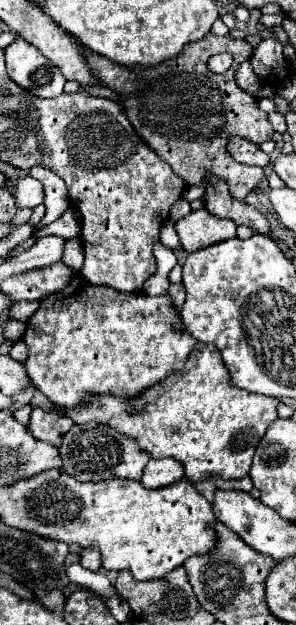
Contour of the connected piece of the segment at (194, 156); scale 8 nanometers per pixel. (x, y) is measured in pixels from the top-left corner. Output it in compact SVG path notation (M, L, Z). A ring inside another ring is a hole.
M210 32L206 38L186 44L178 58L166 60L156 68L136 68L132 72L90 52L88 48L84 48L84 52L102 84L124 96L124 110L140 138L164 162L168 162L172 170L186 180L186 184L198 186L204 182L202 178L208 172L214 172L228 182L236 200L244 200L246 194L264 178L264 170L260 166L242 166L228 154L228 142L232 136L262 144L274 134L266 112L262 112L256 100L240 90L234 80L238 66L252 54L252 46L246 40L216 36ZM220 52L230 52L234 56L234 64L228 72L214 74L208 70L208 58Z

